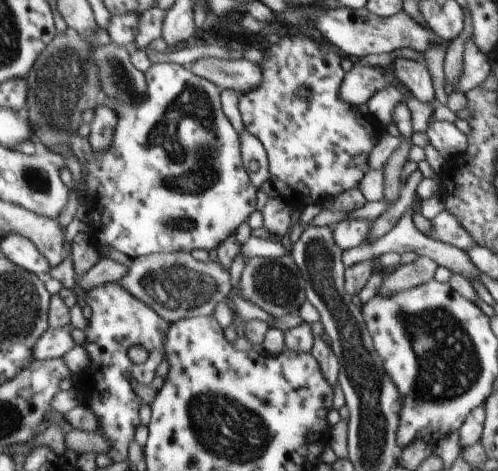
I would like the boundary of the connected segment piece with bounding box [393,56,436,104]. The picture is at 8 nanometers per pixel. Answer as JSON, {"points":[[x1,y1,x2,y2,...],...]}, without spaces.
{"points":[[396,56,393,61,395,75,424,104,435,102,432,79,425,63]]}

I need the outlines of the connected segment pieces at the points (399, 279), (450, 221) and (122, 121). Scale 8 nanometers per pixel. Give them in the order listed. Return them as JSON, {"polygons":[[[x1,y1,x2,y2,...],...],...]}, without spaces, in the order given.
{"polygons":[[[419,256,414,261,397,267,394,272,386,276,382,286,378,288,377,294,392,296,396,292,424,284,424,282,434,279,437,267,439,265,428,256]],[[443,213,440,216,436,216,434,220,430,220,430,222,433,222,433,230,428,234,437,241,454,245,466,253,472,246,477,245,460,222,450,214]],[[160,62,160,64,152,63,150,70,145,72,146,79,146,98,140,104,116,104,112,98,105,96,101,101,102,104,111,108,116,113,116,126,114,126,114,134,112,134,112,144,106,152,94,152,90,142,79,135,70,138,70,148,80,166,86,182,86,202,87,212,93,218,96,228,99,232,94,232,96,240,98,240,98,255,102,256,102,250,99,246,114,248,118,252,124,252,130,259,138,258,138,256,148,256,156,253,172,253,172,252,192,252,192,250,206,250,209,252,212,248,219,247,228,236,236,233,236,229,242,222,249,220,248,216,252,216,256,210,256,188,250,184,250,179,246,171,248,168,242,168,242,158,240,158,240,143,236,130,232,128,232,124,228,122,228,118,222,112,222,104,220,103,221,89,216,83,212,83,205,78,199,77,187,67,173,62]]]}

